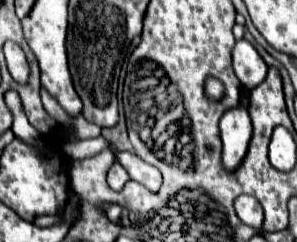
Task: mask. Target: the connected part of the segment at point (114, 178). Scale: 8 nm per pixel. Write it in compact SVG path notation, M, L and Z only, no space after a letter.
M114 162L112 168L108 170L108 184L110 184L110 188L116 190L116 192L120 192L128 180L130 180L128 172L118 162Z

